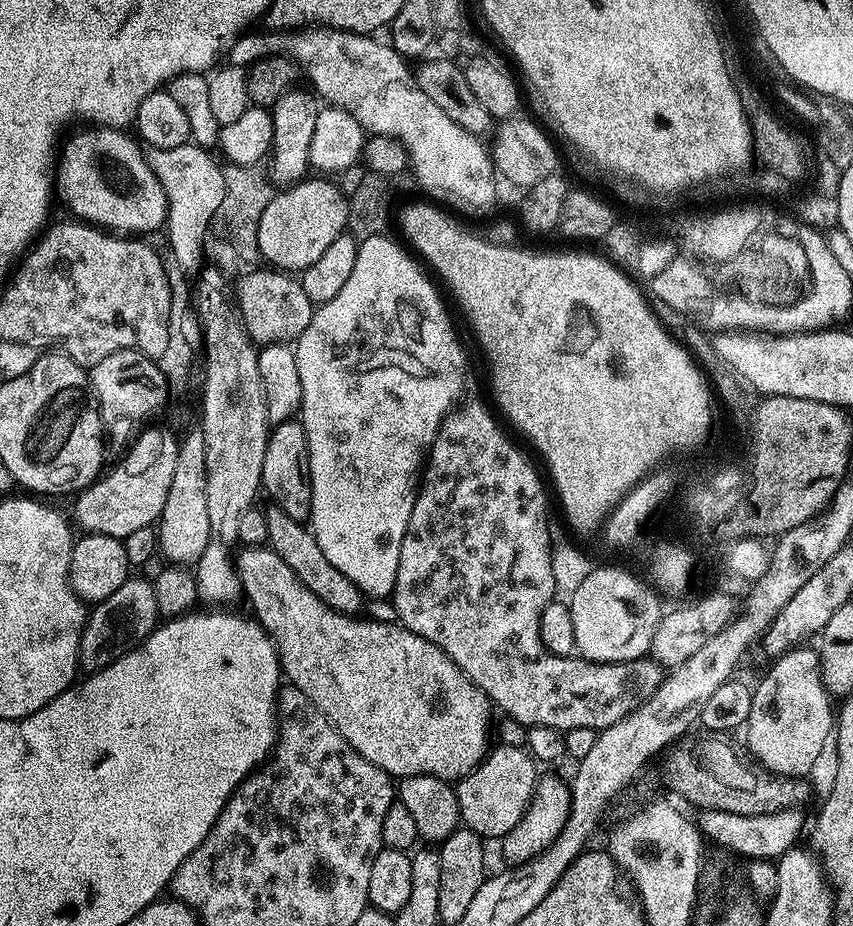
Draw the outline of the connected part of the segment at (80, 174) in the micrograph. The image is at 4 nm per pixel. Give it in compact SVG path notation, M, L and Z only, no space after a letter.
M99 126L85 128L88 128L85 132L80 132L77 136L70 137L68 141L67 139L63 141L62 155L58 160L58 192L59 195L60 192L64 195L69 210L76 215L73 217L93 226L99 226L101 229L119 230L124 234L144 234L140 232L154 231L156 223L159 220L161 223L165 215L166 199L159 178L155 176L148 164L145 149L135 139L132 141L127 136L129 134L127 131Z

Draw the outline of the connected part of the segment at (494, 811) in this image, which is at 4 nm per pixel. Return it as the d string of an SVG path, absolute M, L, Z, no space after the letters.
M496 746L484 758L484 763L455 785L463 827L482 838L504 838L526 814L538 783L537 761L531 752L520 746Z

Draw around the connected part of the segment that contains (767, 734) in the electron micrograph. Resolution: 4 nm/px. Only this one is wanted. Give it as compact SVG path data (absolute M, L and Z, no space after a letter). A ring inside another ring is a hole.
M801 646L785 652L775 661L776 664L760 680L760 685L752 688L752 705L750 718L746 725L748 732L748 748L757 756L759 763L773 774L781 774L793 778L804 778L804 775L815 766L824 752L824 743L828 735L834 732L833 697L825 684L820 669L820 653L815 647Z

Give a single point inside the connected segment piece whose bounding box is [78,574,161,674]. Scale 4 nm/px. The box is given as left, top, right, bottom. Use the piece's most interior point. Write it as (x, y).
(117, 625)

